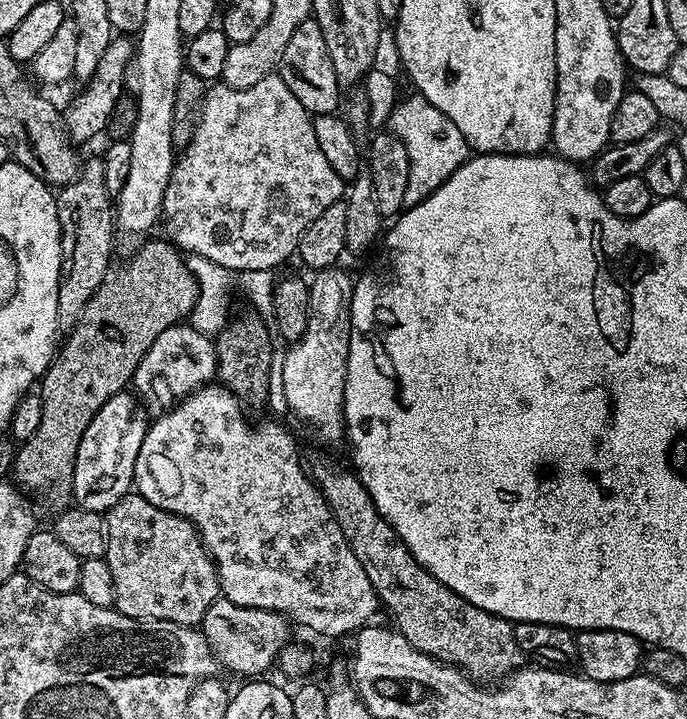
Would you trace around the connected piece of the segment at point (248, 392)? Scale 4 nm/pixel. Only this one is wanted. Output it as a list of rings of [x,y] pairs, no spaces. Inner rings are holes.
[[[247,315],[241,318],[237,324],[233,324],[224,338],[216,338],[216,376],[219,383],[232,391],[245,405],[260,404],[268,396],[268,379],[274,376],[274,360],[272,364],[272,338],[273,333],[268,333],[265,317],[254,317]]]

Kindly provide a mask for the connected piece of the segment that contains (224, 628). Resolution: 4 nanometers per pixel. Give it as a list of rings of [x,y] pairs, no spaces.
[[[217,598],[210,610],[206,610],[198,628],[216,656],[217,665],[244,676],[240,678],[263,677],[267,673],[264,671],[277,663],[280,651],[293,639],[293,629],[287,616],[270,610],[238,606],[223,598]]]

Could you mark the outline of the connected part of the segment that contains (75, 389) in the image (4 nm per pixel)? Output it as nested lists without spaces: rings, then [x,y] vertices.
[[[159,238],[160,240],[145,239],[140,249],[133,254],[132,257],[127,257],[128,272],[120,272],[120,276],[112,276],[112,280],[108,280],[108,288],[104,288],[104,292],[100,292],[100,296],[93,294],[96,300],[90,298],[92,308],[88,309],[88,324],[84,324],[84,328],[80,328],[80,332],[71,332],[76,336],[76,340],[72,340],[72,352],[66,352],[62,348],[59,349],[58,355],[53,359],[52,365],[48,371],[44,373],[38,384],[38,395],[42,398],[42,426],[38,426],[38,430],[34,430],[34,434],[30,440],[23,441],[15,449],[14,459],[11,465],[11,471],[16,474],[14,477],[15,483],[19,485],[25,493],[41,492],[44,496],[49,496],[52,499],[52,504],[56,510],[63,510],[69,507],[72,495],[72,475],[74,474],[75,453],[78,450],[79,443],[82,441],[82,436],[86,432],[87,426],[90,425],[91,419],[94,418],[98,410],[106,401],[119,392],[125,391],[132,383],[132,376],[138,370],[138,362],[142,362],[142,358],[146,354],[146,350],[150,350],[150,346],[154,346],[154,338],[158,338],[158,334],[162,334],[162,330],[166,330],[171,324],[181,323],[186,317],[189,317],[196,304],[196,300],[200,296],[199,282],[195,278],[195,274],[188,269],[185,257],[182,255],[179,248],[167,239]]]

